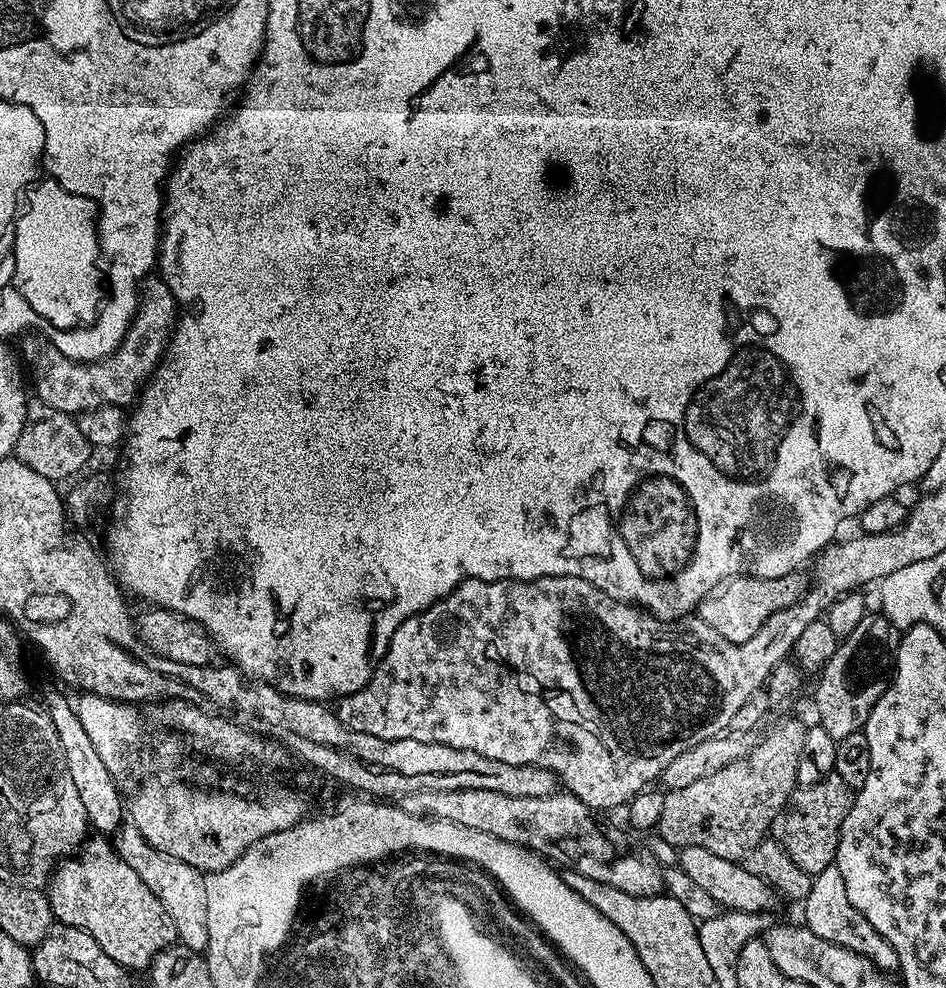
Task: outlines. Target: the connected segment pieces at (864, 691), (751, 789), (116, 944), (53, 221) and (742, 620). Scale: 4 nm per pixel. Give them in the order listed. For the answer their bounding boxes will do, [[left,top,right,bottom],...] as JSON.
[[816,614,896,741],[658,720,808,862],[46,835,177,970],[12,178,104,276],[696,570,810,644]]

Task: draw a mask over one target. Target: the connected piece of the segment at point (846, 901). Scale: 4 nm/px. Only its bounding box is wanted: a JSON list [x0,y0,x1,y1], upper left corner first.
[802,866,900,970]

